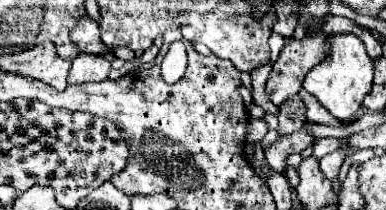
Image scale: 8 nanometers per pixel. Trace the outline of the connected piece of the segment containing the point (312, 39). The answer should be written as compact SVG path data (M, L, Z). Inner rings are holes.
M310 34L302 40L288 40L282 48L278 60L272 64L268 82L266 82L266 96L280 106L290 96L298 94L302 88L304 76L314 64L322 62L326 56L326 34Z

